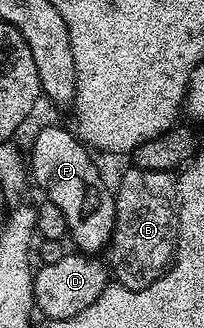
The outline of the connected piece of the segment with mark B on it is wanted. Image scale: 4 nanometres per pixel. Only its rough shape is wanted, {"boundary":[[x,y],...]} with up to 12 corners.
{"boundary":[[136,166],[115,184],[107,267],[138,292],[177,243],[173,172]]}

